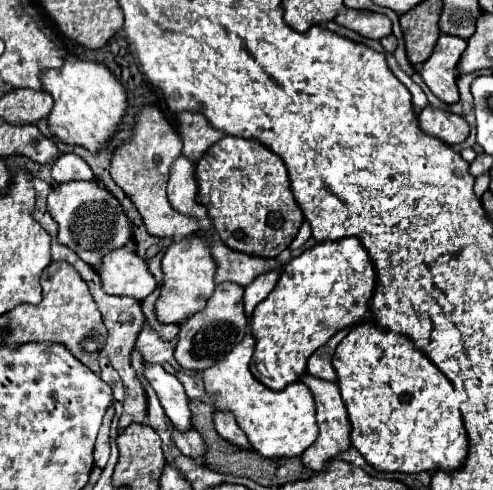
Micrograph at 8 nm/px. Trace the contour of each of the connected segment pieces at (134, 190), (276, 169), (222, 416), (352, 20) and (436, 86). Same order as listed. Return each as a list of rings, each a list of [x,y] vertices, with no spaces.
[[[143,107],[137,115],[137,125],[133,129],[133,139],[129,145],[123,145],[115,151],[111,161],[111,177],[113,181],[125,191],[125,195],[133,201],[137,207],[143,225],[149,235],[155,237],[173,237],[173,239],[185,239],[189,235],[199,235],[199,219],[185,217],[183,213],[177,213],[167,199],[167,179],[169,179],[169,167],[171,163],[181,155],[183,141],[179,133],[169,125],[169,121],[163,117],[163,113],[157,107]]]
[[[225,135],[197,161],[195,177],[199,181],[197,201],[203,207],[207,207],[215,233],[233,251],[255,255],[255,257],[279,257],[295,239],[301,223],[305,221],[303,211],[299,209],[291,193],[289,175],[283,159],[271,149],[267,149],[263,143],[259,143],[257,139]]]
[[[215,409],[215,429],[217,429],[219,435],[225,437],[229,443],[239,445],[239,447],[243,447],[243,449],[251,449],[251,445],[249,445],[245,433],[239,429],[239,425],[237,425],[233,413]]]
[[[341,9],[335,21],[367,39],[383,39],[391,33],[391,21],[385,15],[373,11]]]
[[[441,35],[431,57],[421,65],[421,77],[425,85],[439,97],[443,103],[451,105],[459,101],[457,91],[457,63],[463,55],[467,43],[461,37]]]

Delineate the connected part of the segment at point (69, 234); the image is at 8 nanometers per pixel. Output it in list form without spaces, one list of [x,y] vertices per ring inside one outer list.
[[[69,181],[57,185],[47,197],[47,209],[59,223],[59,243],[73,249],[93,269],[101,267],[101,259],[107,253],[125,247],[133,235],[131,223],[123,215],[119,201],[97,181]]]

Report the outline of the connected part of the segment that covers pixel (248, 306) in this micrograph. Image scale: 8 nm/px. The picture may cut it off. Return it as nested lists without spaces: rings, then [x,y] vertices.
[[[269,271],[269,273],[259,275],[251,285],[245,287],[245,297],[243,297],[243,301],[245,301],[245,315],[247,315],[247,317],[251,317],[255,305],[261,303],[261,301],[273,291],[277,279],[279,279],[279,273],[277,273],[277,271]]]

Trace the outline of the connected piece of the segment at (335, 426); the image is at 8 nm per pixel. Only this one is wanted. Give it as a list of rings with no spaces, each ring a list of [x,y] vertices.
[[[305,375],[301,379],[311,391],[313,391],[313,397],[315,397],[315,405],[317,405],[317,423],[319,423],[319,437],[317,441],[305,449],[305,453],[301,455],[303,457],[303,465],[313,469],[313,471],[325,471],[327,463],[337,457],[339,453],[347,451],[351,447],[351,425],[349,425],[349,417],[345,413],[345,403],[341,401],[341,395],[339,395],[339,387],[331,381],[317,381],[317,377],[311,377],[311,375]]]

